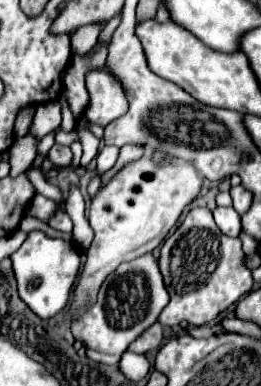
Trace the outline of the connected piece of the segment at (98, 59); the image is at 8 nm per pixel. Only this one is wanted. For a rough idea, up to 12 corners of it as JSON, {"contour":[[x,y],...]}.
{"contour":[[102,46],[90,58],[74,54],[62,72],[62,94],[74,116],[88,106],[84,74],[106,62]]}

